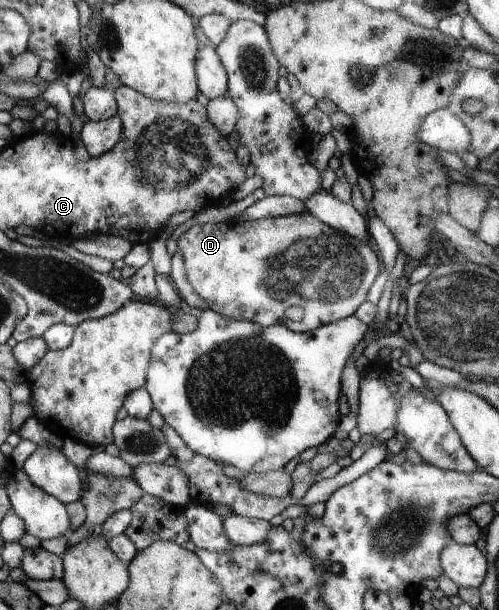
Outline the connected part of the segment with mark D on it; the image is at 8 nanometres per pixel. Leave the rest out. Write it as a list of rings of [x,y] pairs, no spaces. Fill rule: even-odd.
[[[309,213],[297,214],[296,216],[281,216],[278,218],[257,218],[254,220],[233,220],[219,223],[203,223],[203,225],[195,224],[184,234],[178,238],[178,249],[184,254],[186,275],[191,287],[207,302],[210,309],[230,317],[234,320],[247,320],[248,322],[258,323],[263,327],[285,326],[294,332],[308,332],[317,330],[325,324],[345,319],[347,316],[353,316],[365,301],[369,287],[375,283],[377,275],[381,273],[379,267],[379,257],[373,253],[373,249],[369,245],[361,245],[361,242],[355,237],[351,237],[346,233],[337,231],[324,224],[322,220],[317,219]]]

